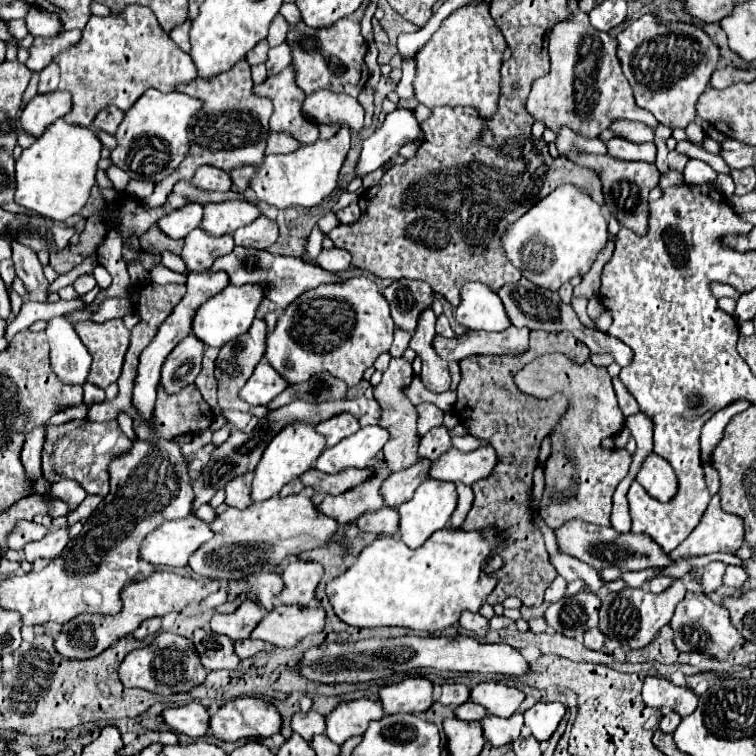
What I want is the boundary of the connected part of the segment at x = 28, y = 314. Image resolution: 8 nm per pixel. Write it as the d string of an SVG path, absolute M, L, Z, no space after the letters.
M73 300L73 302L25 302L21 306L21 312L17 316L13 316L9 322L7 322L7 330L5 330L5 338L7 342L13 340L13 336L21 330L27 330L33 322L37 320L51 320L55 316L61 316L65 312L71 312L71 310L77 310L77 308L83 308L85 304L79 302L79 300Z

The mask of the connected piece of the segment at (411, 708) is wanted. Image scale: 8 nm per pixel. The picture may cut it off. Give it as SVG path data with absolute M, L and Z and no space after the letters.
M409 676L403 682L383 686L379 698L385 714L425 712L433 704L433 684L423 676Z

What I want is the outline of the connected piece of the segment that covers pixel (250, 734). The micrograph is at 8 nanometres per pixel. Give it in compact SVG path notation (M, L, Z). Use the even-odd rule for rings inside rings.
M237 698L223 704L209 720L217 740L235 742L239 738L267 738L279 732L281 716L277 708L261 698Z

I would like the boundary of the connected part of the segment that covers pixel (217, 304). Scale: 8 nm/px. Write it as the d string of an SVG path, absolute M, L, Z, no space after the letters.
M245 284L245 286L231 286L221 290L217 296L209 298L199 310L197 316L193 320L193 334L203 340L207 346L223 346L231 340L235 340L237 336L245 334L249 330L249 326L253 324L253 318L257 314L257 308L261 304L261 300L265 300L265 292L267 286L263 284Z

